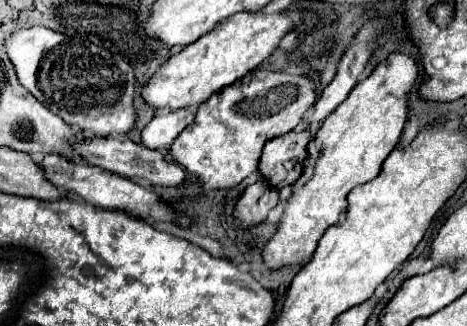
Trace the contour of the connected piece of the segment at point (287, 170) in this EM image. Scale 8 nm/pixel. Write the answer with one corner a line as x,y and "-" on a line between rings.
288,132
286,136
266,142
258,162
260,178
276,190
294,184
302,172
300,162
306,158
310,138
314,138
314,132

